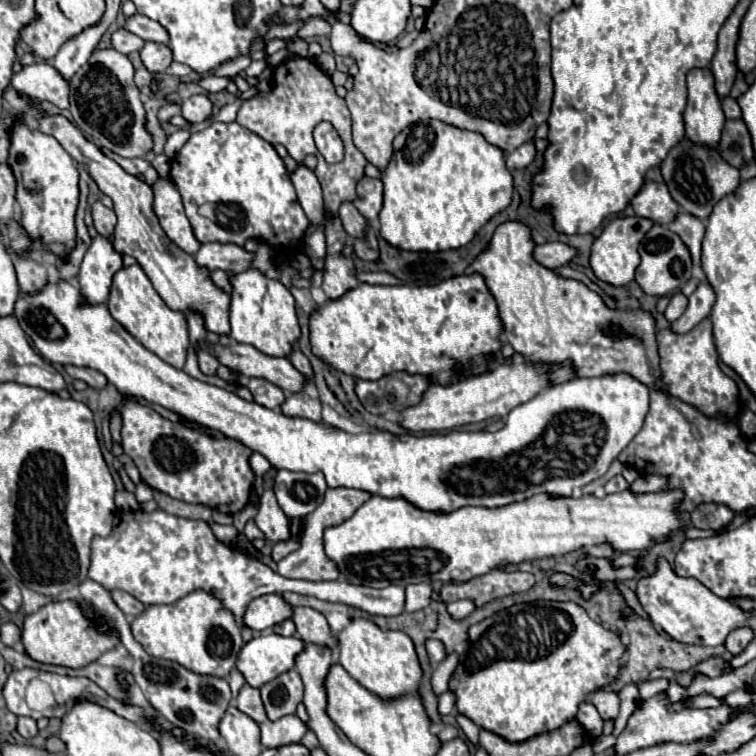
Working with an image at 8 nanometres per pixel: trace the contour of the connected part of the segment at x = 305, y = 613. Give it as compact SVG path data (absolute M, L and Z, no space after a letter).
M293 607L291 621L295 623L299 635L307 643L337 647L337 637L333 635L327 619L323 613L311 609L311 607Z

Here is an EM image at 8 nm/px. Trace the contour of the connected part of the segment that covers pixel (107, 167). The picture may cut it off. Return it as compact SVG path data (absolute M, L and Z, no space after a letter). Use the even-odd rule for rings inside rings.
M47 115L39 119L39 129L47 135L53 135L63 149L79 163L89 165L89 173L99 185L99 189L109 195L115 203L115 213L117 213L117 225L115 225L115 235L113 235L113 245L121 255L131 255L137 259L137 263L143 267L151 283L155 285L157 293L163 297L163 301L171 309L179 311L189 311L197 309L205 317L205 327L207 331L213 331L217 335L229 335L229 317L227 317L227 295L219 291L211 279L209 273L193 261L191 255L179 251L163 233L155 213L153 213L153 189L139 181L133 175L127 175L113 159L105 157L97 145L89 143L83 133L73 127L65 117L61 115Z

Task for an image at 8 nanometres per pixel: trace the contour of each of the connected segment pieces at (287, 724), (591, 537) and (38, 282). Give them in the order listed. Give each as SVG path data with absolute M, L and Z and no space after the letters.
M287 715L279 721L267 721L261 725L261 747L277 749L279 745L299 743L307 729L309 727L297 715Z
M621 491L613 495L605 495L597 499L593 495L581 499L551 499L549 495L535 495L519 503L511 503L497 509L485 507L461 507L449 515L435 515L425 513L405 499L383 499L373 495L365 501L353 517L345 519L335 527L327 527L323 535L323 545L327 557L337 565L339 579L351 585L367 585L375 589L383 589L387 585L401 585L407 587L411 583L423 581L443 581L443 583L459 583L469 581L473 577L485 575L491 569L503 563L523 563L543 557L557 557L565 555L573 549L591 547L603 541L609 541L615 551L641 551L651 549L655 543L663 541L671 531L675 531L681 521L675 513L677 503L681 501L681 491L663 491L663 493L645 493L637 495L633 491Z
M17 257L13 259L15 273L19 279L21 293L35 293L47 283L47 271L41 263L29 259L29 257Z

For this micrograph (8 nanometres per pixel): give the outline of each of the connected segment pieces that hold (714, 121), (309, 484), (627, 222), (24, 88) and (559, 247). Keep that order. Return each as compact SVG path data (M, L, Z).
M693 69L687 75L689 101L683 115L685 137L695 145L715 149L725 125L725 115L715 93L713 75L709 69Z
M281 469L277 471L273 483L277 503L289 519L295 517L301 519L313 509L317 509L323 501L325 489L327 485L323 473L309 475L309 473L295 473Z
M619 217L613 219L603 233L595 239L591 247L591 269L597 275L597 279L615 285L615 287L627 287L635 279L635 269L639 265L639 241L645 237L645 233L651 229L651 221L643 217Z
M33 63L11 77L11 85L31 99L49 101L59 109L69 109L69 83L61 79L51 63Z
M545 243L535 247L535 259L549 269L559 269L575 259L575 249L563 243Z

